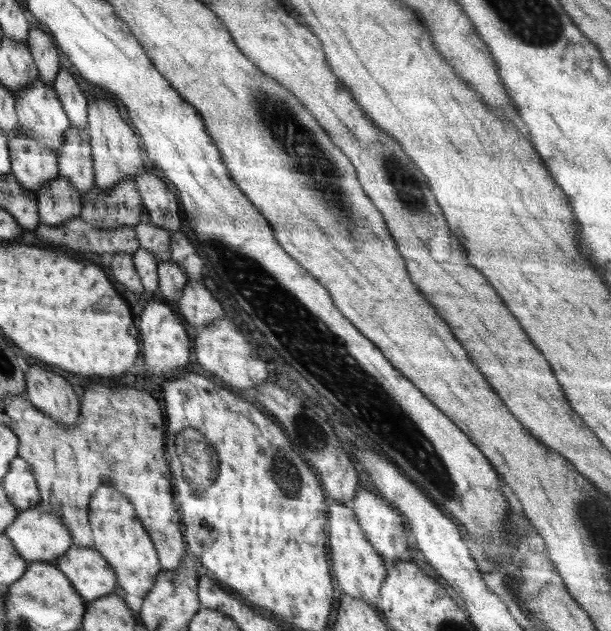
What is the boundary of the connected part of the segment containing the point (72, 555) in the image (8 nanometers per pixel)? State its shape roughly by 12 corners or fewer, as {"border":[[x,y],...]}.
{"border":[[73,545],[54,562],[86,604],[117,590],[100,551]]}

